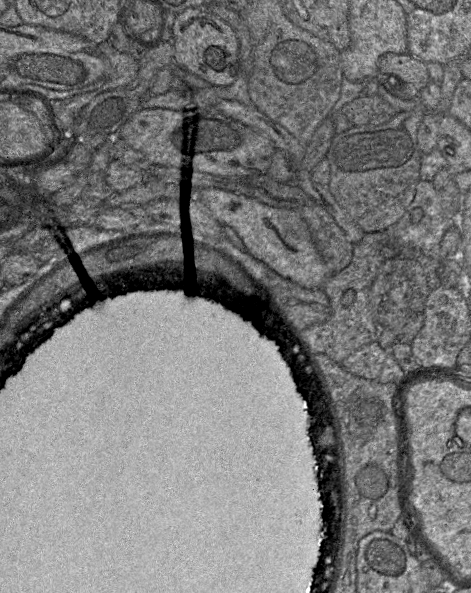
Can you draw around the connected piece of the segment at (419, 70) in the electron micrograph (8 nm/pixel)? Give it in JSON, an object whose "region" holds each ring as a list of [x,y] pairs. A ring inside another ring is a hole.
{"region":[[[386,53],[378,60],[378,73],[396,76],[419,92],[430,81],[426,65],[408,53]]]}

